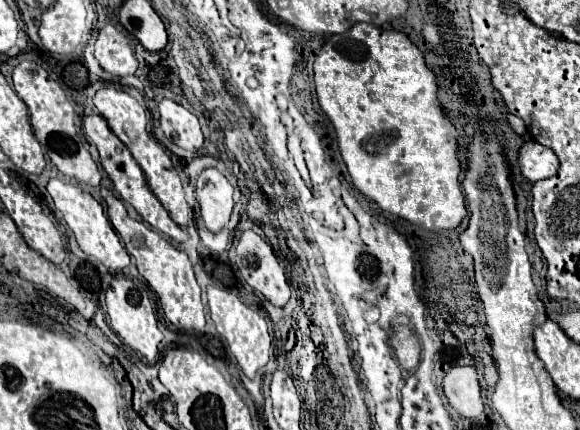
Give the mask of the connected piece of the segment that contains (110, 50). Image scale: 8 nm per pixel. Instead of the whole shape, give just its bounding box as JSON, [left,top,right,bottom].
[95,24,137,76]

